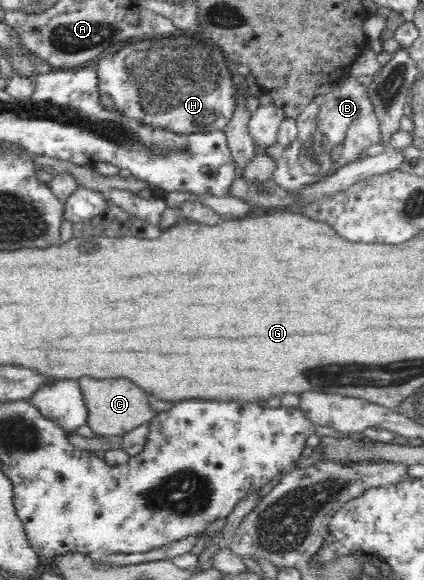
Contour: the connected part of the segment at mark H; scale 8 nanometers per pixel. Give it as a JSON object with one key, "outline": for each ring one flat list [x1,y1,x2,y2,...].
{"outline":[[182,33,166,39,127,44,113,53,100,56,94,64,100,93,110,95,115,108,126,116,153,126,162,126,176,133,224,130,227,121,234,113,235,87,224,53,213,45,211,40,210,36,198,35,198,33,194,35]]}

